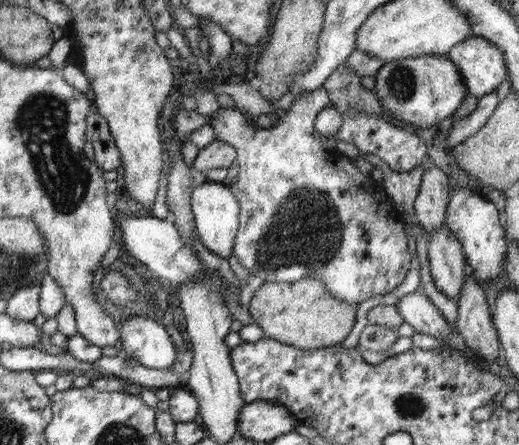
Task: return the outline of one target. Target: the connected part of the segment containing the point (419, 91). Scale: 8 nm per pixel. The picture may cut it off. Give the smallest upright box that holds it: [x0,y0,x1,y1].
[373,55,469,128]

